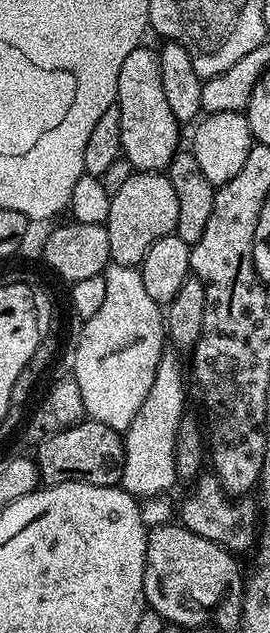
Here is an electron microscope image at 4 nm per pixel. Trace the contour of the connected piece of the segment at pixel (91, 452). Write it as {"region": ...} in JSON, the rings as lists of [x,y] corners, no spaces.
{"region":[[[89,419],[52,435],[37,446],[36,453],[38,475],[46,485],[75,481],[89,485],[117,486],[121,479],[122,465],[125,463],[123,434],[104,423]]]}

